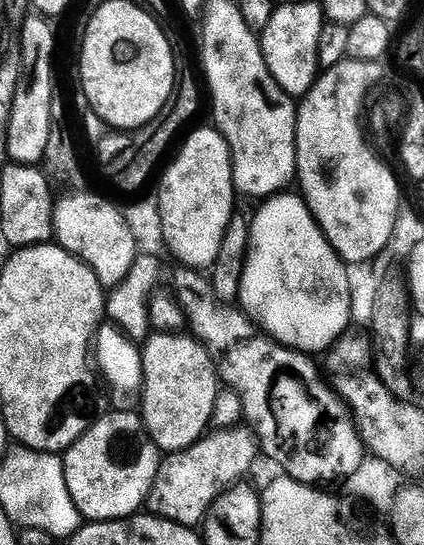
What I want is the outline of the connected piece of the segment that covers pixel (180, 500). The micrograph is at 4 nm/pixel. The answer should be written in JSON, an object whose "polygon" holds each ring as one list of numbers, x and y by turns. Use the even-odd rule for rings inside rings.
{"polygon":[[236,426,212,434,206,434,190,448,170,452,162,459,147,501,148,511,152,515,196,529,218,496,248,477,259,455,257,438,252,431,245,426]]}

